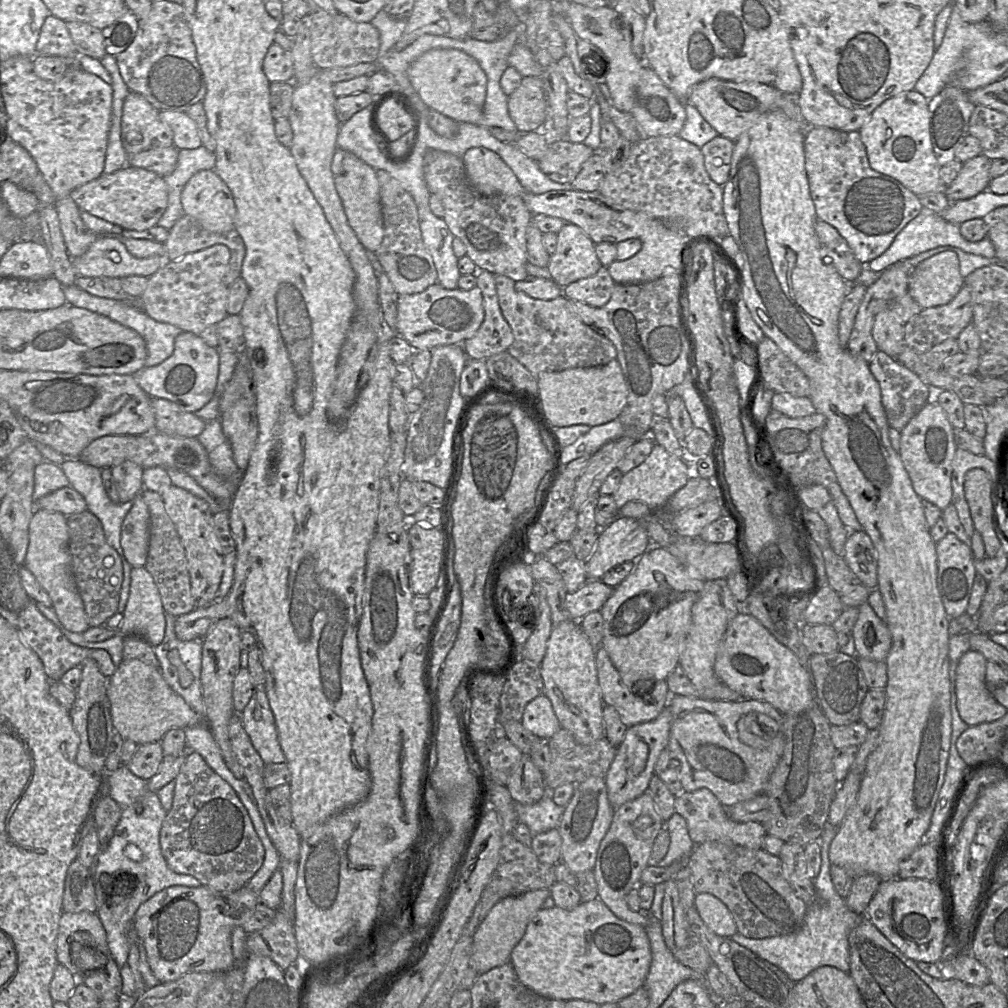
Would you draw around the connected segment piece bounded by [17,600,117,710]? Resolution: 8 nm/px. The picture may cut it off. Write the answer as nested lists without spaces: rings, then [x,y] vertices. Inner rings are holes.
[[[32,600],[20,613],[17,629],[24,643],[33,650],[42,661],[45,673],[51,680],[49,686],[50,694],[68,710],[70,710],[74,704],[76,689],[72,689],[59,681],[64,673],[75,666],[80,666],[83,660],[87,658],[95,660],[100,672],[107,678],[111,677],[117,668],[106,650],[82,647],[70,642],[59,628],[38,610],[35,602]]]

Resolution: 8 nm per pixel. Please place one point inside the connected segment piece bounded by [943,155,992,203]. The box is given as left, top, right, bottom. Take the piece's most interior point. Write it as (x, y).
(974, 177)

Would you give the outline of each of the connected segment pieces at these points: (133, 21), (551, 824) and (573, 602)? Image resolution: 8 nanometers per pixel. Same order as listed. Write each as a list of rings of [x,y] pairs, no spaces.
[[[127,11],[113,24],[101,30],[106,54],[117,56],[123,52],[133,41],[138,29],[138,19]]]
[[[544,795],[538,802],[526,805],[514,801],[519,822],[528,826],[532,837],[558,828],[565,807],[557,805],[551,795]]]
[[[588,580],[580,589],[567,593],[565,606],[573,620],[581,620],[587,614],[600,611],[611,597],[614,588],[601,580]]]

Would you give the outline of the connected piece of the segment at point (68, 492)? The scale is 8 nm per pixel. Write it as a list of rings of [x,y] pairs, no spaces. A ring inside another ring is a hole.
[[[69,485],[40,498],[35,502],[35,508],[69,516],[83,512],[87,505],[84,497]]]

